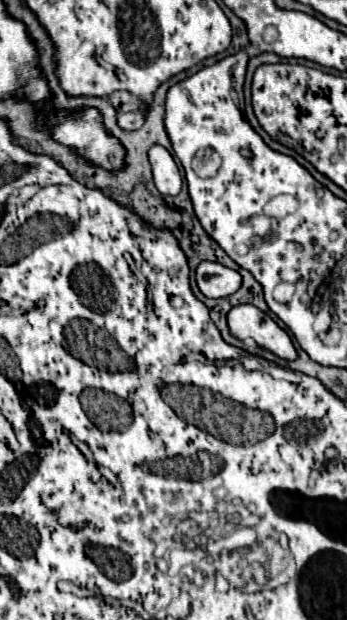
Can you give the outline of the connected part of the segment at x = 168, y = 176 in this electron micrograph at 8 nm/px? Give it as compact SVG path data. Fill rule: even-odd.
M152 146L148 154L150 154L150 162L152 162L154 182L156 182L156 188L160 190L160 194L176 196L182 188L182 177L174 158L162 146Z

